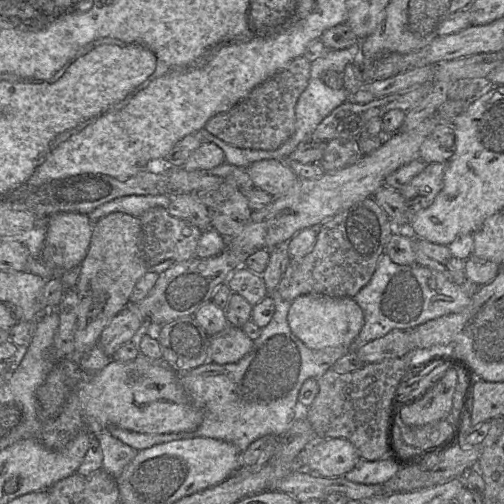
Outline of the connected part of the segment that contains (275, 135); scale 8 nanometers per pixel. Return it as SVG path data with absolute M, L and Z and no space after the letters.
M299 56L290 61L285 67L277 71L273 76L256 86L250 94L229 110L210 118L205 127L206 130L224 142L242 149L276 150L283 145L295 130L295 107L298 98L306 89L310 78L311 62L305 57Z

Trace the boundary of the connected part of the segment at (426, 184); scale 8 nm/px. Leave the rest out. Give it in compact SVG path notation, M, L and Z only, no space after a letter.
M447 162L426 164L424 170L404 185L400 194L412 206L412 212L429 207L443 188Z

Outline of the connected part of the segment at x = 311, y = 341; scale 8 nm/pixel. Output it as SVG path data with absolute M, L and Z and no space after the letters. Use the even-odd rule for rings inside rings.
M316 294L295 298L290 304L287 320L291 332L313 350L350 346L364 325L363 311L353 298Z

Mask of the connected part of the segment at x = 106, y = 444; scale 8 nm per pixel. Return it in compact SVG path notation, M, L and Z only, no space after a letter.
M108 430L97 436L103 454L102 469L117 479L124 468L135 458L138 450L114 438Z

